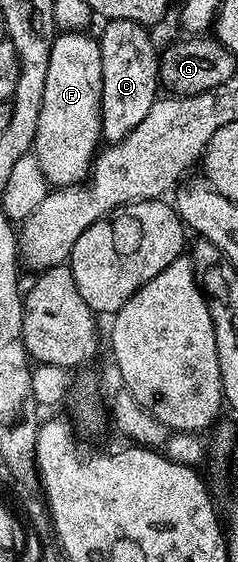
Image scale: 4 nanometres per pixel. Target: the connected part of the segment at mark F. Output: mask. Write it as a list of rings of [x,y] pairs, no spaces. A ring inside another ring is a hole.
[[[59,33],[48,56],[48,80],[44,80],[44,104],[40,104],[40,124],[36,124],[32,153],[47,183],[54,188],[85,182],[103,141],[102,61],[98,38],[88,35]]]

